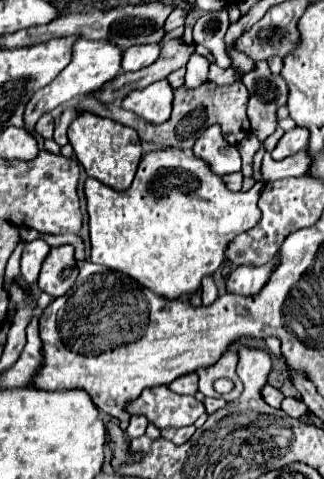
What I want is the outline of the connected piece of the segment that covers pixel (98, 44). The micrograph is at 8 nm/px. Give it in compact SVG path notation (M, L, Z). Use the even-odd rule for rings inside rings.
M81 38L79 42L75 42L75 56L71 60L71 64L59 72L59 76L45 88L41 88L39 92L33 94L33 98L27 104L25 110L25 124L29 133L35 136L39 150L44 150L44 138L35 132L35 122L39 116L55 110L61 104L67 104L71 100L77 100L79 96L87 96L91 92L97 92L103 84L107 84L109 80L113 80L117 74L121 74L121 60L123 60L123 48L119 48L117 44L109 42L109 40L85 40Z

